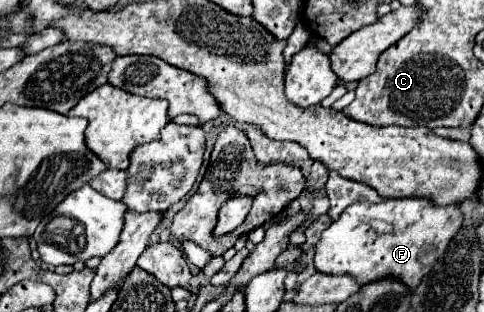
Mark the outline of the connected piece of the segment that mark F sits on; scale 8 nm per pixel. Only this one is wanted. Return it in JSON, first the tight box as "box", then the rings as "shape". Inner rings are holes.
{"box":[314,198,464,288],"shape":[[[394,198],[394,200],[382,200],[378,204],[370,204],[366,200],[350,204],[346,212],[334,220],[320,236],[320,242],[316,246],[314,256],[314,268],[324,274],[352,274],[360,284],[394,276],[402,280],[408,288],[416,288],[420,280],[432,270],[436,260],[448,250],[450,242],[458,234],[458,228],[464,224],[464,214],[460,210],[460,204],[448,204],[448,206],[436,206],[432,200],[426,198]],[[374,222],[384,222],[390,226],[390,232],[380,232],[374,228]]]}

